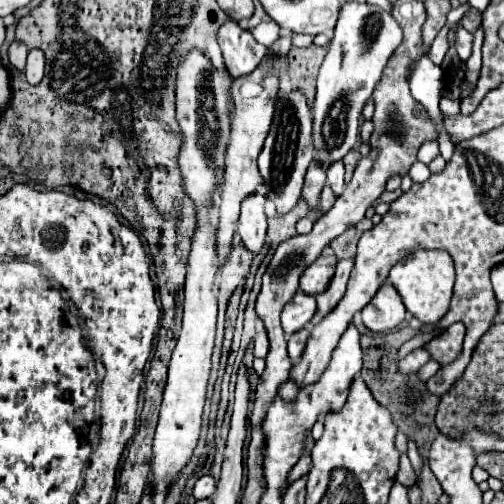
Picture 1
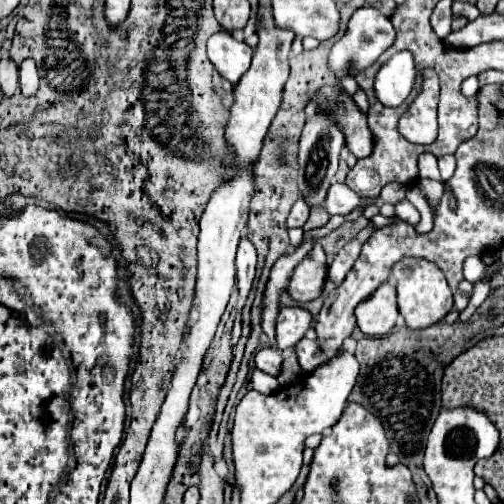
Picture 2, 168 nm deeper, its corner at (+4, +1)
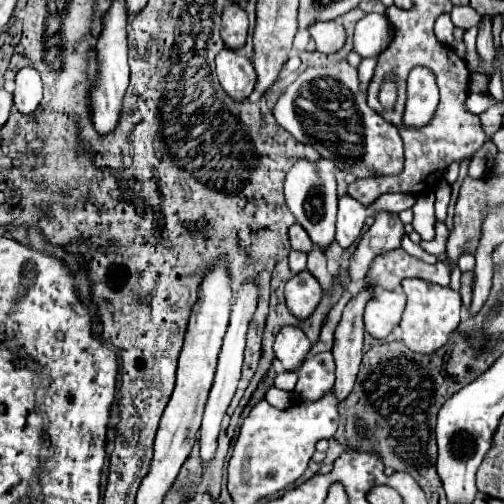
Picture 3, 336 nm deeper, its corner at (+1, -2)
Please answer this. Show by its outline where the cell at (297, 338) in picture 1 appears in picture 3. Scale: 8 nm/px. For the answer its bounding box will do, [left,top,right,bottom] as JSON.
[295,352,335,400]

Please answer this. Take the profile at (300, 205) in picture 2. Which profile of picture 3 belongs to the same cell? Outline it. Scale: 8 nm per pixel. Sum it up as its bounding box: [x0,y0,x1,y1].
[289,224,313,254]

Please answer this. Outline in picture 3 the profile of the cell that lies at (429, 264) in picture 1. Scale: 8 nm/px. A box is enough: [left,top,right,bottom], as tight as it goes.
[401,278,461,354]

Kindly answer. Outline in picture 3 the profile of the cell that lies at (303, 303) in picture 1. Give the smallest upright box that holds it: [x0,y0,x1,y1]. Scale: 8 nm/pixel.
[275,326,311,372]

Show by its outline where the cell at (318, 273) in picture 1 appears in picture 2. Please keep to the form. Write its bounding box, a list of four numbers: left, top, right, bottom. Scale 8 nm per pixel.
[288,243,326,303]

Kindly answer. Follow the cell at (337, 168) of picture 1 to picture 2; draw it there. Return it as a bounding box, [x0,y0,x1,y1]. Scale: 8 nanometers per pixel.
[326,183,370,215]

